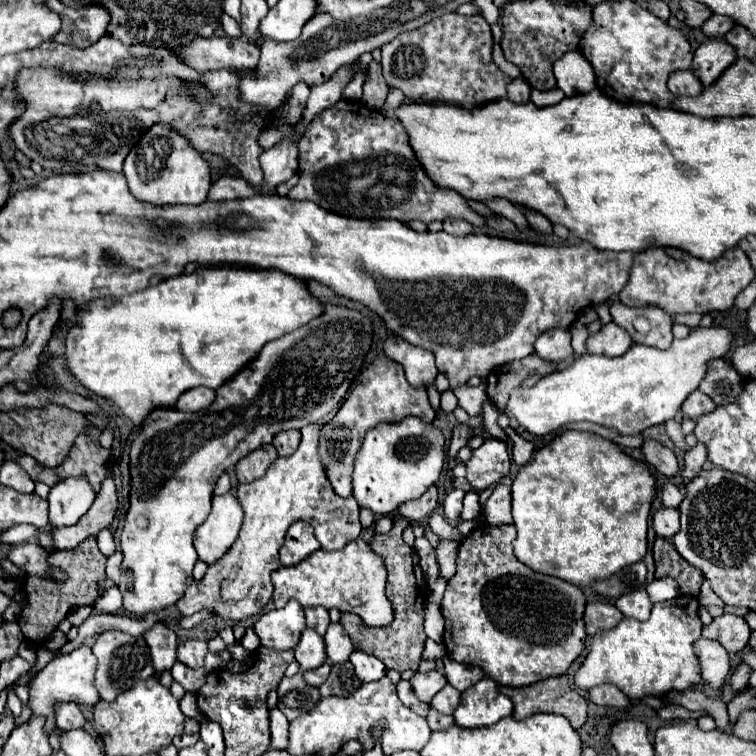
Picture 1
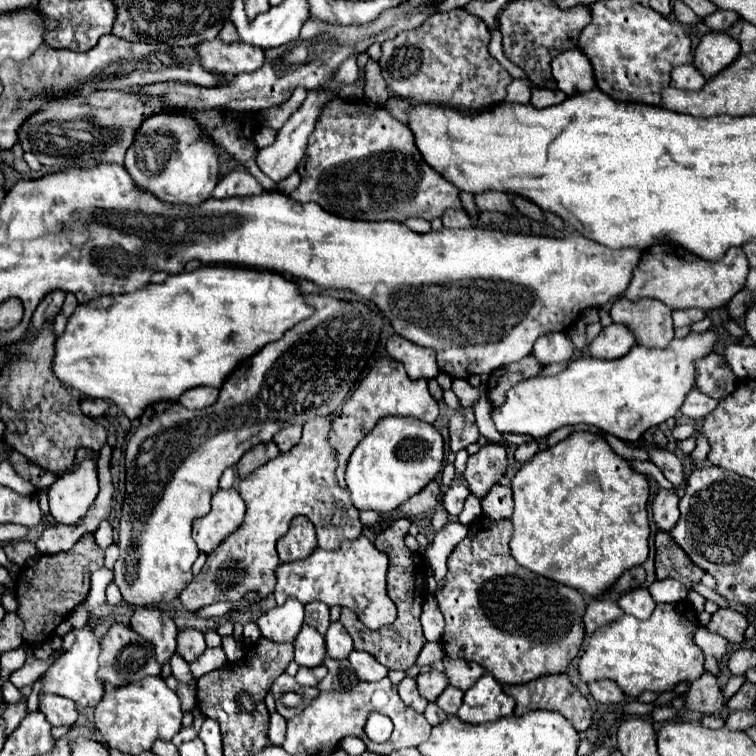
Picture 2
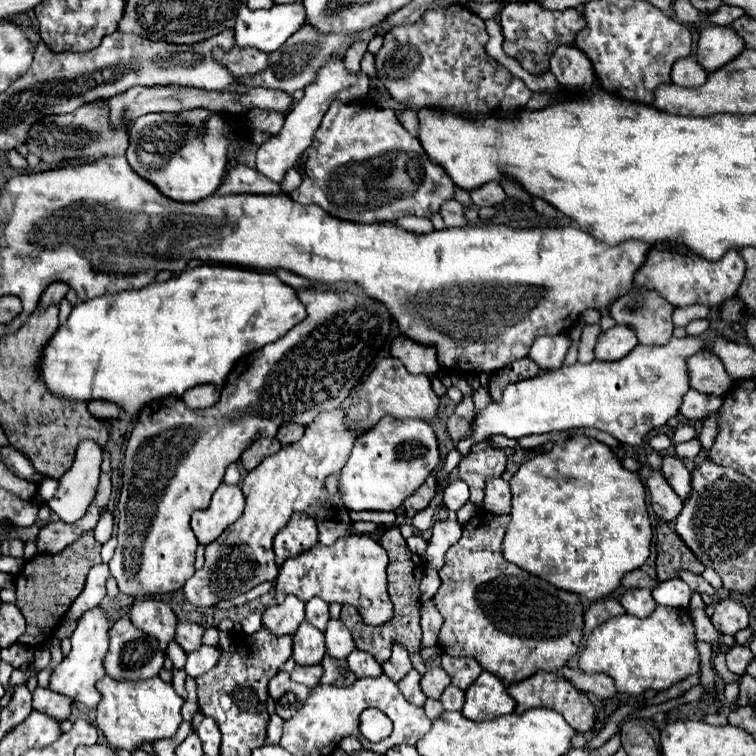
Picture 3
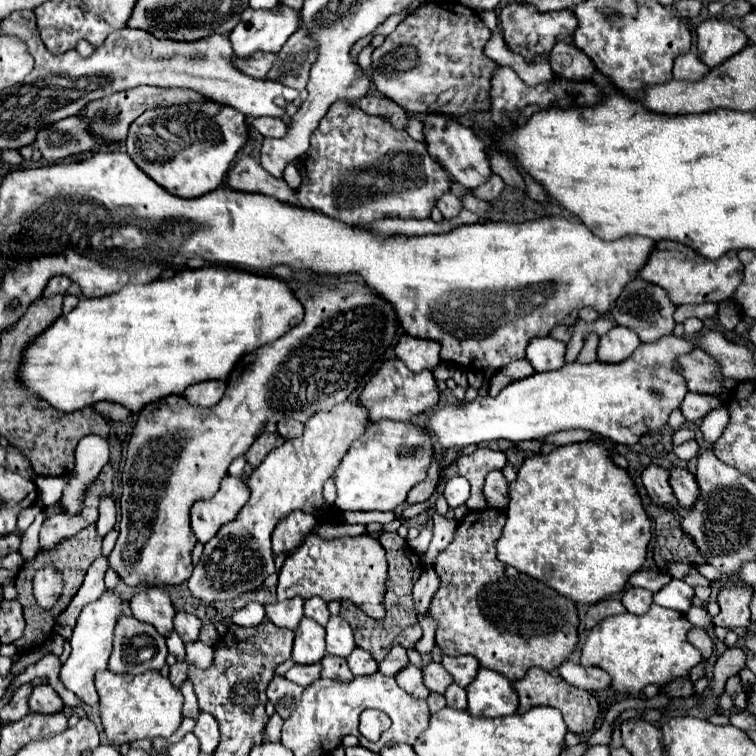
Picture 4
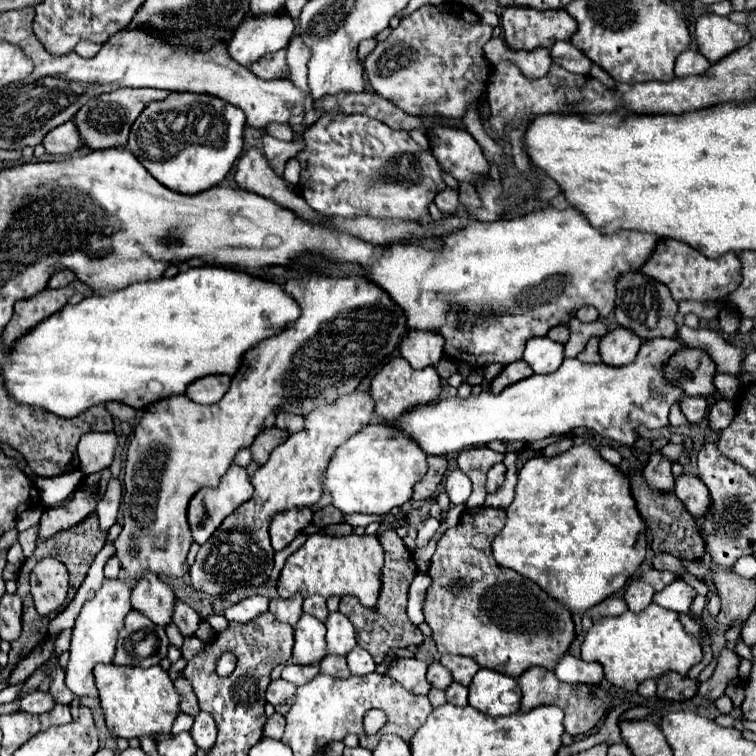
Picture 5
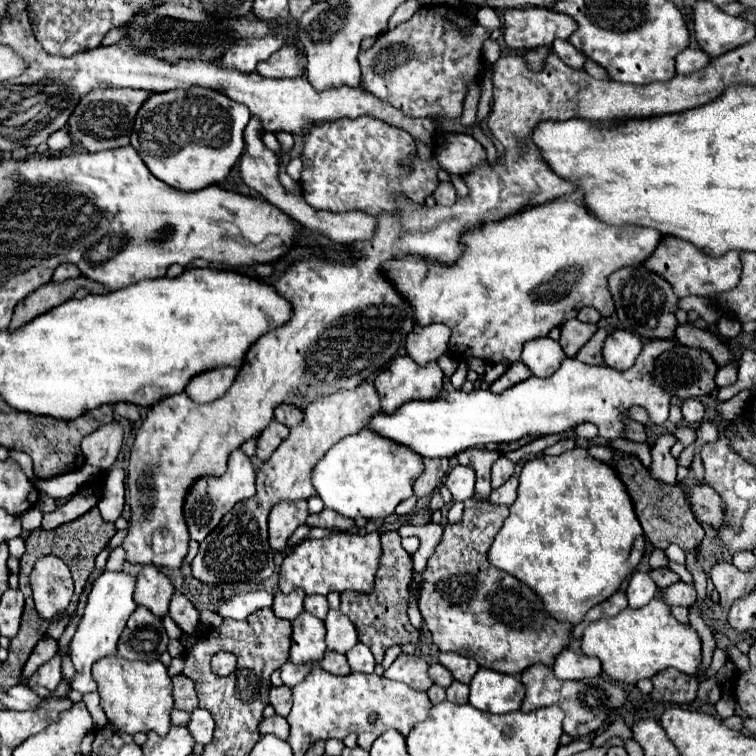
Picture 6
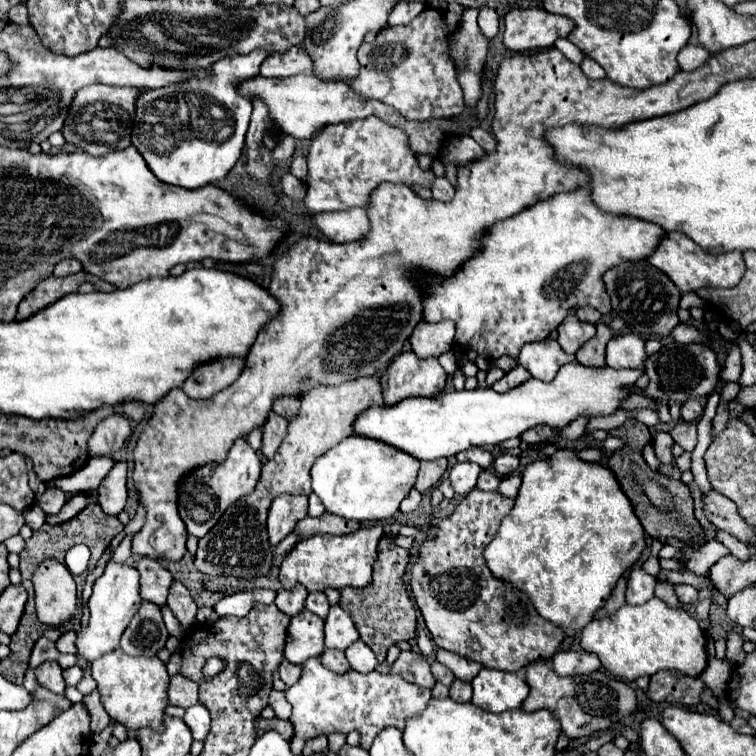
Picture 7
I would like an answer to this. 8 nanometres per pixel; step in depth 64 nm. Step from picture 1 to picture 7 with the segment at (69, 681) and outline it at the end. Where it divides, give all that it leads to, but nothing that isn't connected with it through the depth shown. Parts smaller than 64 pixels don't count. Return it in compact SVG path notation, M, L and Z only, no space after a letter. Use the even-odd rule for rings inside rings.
M108 562L104 574L94 582L94 592L90 596L88 608L90 608L90 618L88 624L76 634L76 658L84 660L86 664L92 664L92 660L100 658L106 652L112 652L118 648L120 636L124 628L128 626L130 618L136 614L140 608L140 574L136 568L130 568L126 564L116 564ZM82 668L82 670L84 670L84 676L82 676L82 680L78 682L78 686L76 686L76 688L86 696L86 694L90 694L90 692L94 692L94 690L96 690L96 682L94 682L94 678L86 672L86 668Z

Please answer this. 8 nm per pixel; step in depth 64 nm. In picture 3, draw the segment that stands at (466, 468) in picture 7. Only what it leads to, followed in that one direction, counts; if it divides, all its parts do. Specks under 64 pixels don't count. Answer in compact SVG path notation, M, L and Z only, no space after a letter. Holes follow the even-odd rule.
M454 478L448 482L448 486L444 488L444 506L450 510L450 512L458 512L462 508L464 502L468 502L470 498L470 492L468 492L468 486L466 482Z

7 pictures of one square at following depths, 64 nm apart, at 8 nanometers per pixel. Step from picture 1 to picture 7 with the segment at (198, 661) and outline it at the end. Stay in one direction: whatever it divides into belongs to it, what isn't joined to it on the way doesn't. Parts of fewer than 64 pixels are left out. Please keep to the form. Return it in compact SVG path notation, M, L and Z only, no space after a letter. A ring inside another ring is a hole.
M174 582L172 588L170 588L168 608L172 610L172 614L178 618L178 622L186 630L196 626L196 610L198 610L198 606L194 604L194 600L190 598L190 592L180 582Z

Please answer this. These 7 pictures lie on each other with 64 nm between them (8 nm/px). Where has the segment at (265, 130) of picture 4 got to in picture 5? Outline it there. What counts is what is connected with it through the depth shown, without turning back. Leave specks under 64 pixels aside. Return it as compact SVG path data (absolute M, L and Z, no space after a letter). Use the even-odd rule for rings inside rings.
M268 124L264 130L266 130L266 134L274 136L278 140L286 140L286 142L292 140L292 136L294 136L294 132L290 130L288 124Z

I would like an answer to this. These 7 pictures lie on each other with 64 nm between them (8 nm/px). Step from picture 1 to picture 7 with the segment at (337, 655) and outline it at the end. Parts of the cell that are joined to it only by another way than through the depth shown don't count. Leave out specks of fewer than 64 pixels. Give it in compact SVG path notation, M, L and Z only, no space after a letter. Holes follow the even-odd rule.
M340 606L330 608L324 632L326 632L326 648L334 650L344 650L358 640L358 630L352 618Z

